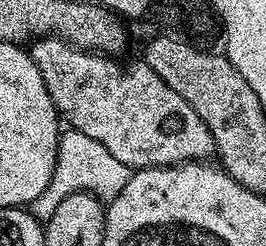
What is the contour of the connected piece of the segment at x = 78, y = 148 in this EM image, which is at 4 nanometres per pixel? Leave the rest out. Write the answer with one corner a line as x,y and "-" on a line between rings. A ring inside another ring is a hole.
65,129
60,132
57,141
57,164
53,169
53,176
47,185
47,189
36,201
38,208
45,207
46,212
55,209
63,197
67,197
76,191
88,191
90,195
96,195
102,201
111,201
127,185
131,169
118,161
99,141
87,137
87,133
79,133
72,129

